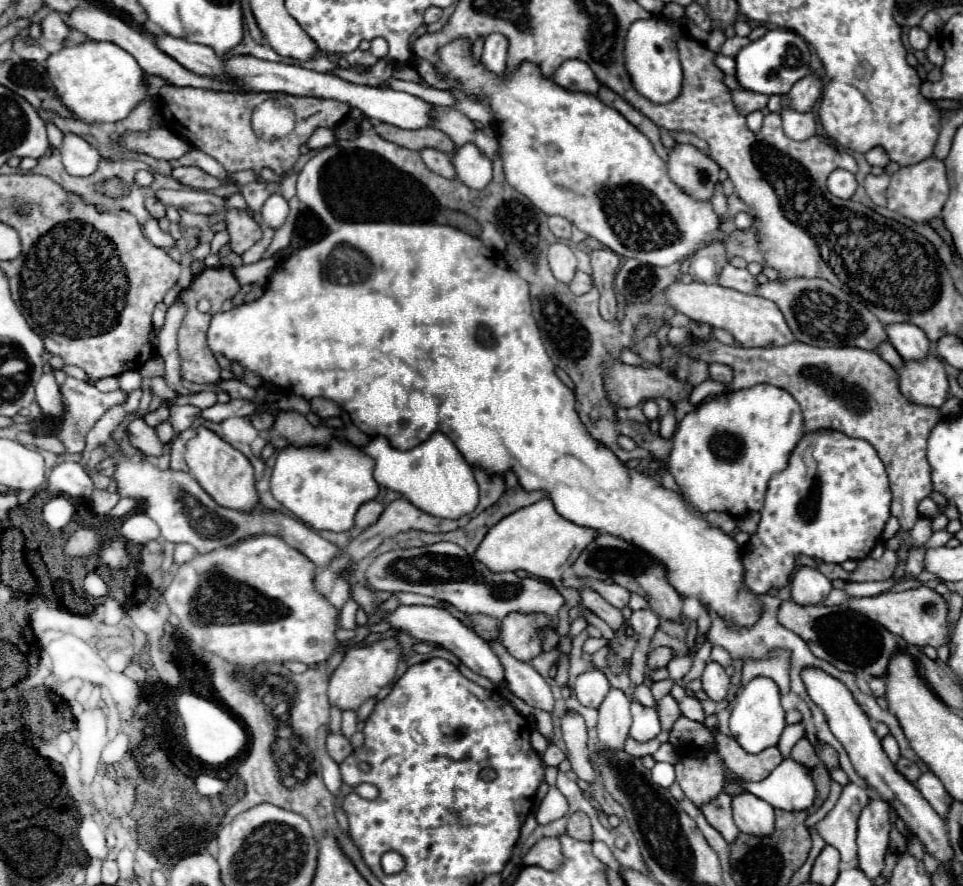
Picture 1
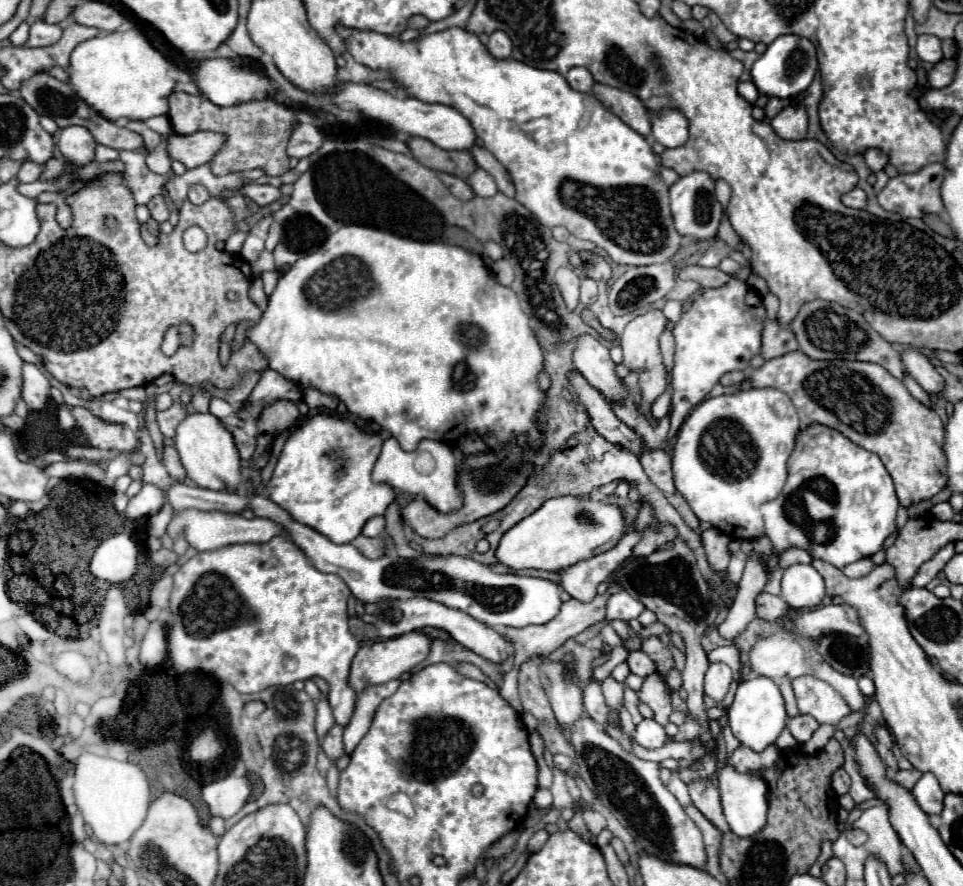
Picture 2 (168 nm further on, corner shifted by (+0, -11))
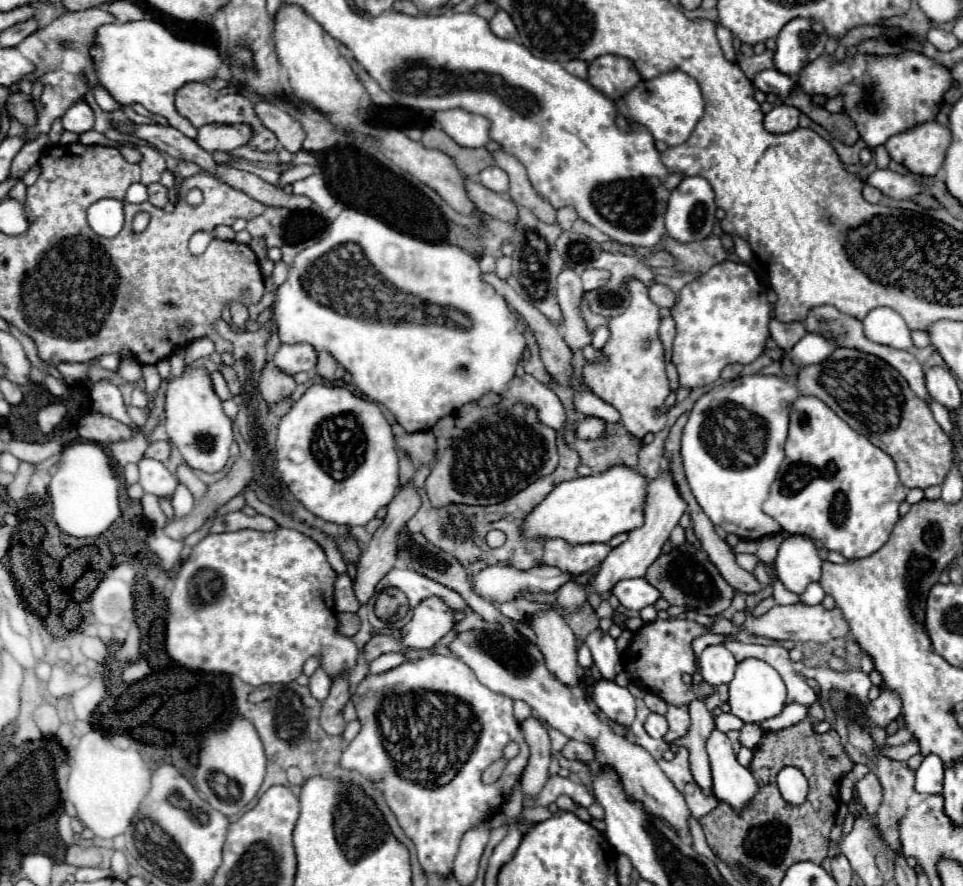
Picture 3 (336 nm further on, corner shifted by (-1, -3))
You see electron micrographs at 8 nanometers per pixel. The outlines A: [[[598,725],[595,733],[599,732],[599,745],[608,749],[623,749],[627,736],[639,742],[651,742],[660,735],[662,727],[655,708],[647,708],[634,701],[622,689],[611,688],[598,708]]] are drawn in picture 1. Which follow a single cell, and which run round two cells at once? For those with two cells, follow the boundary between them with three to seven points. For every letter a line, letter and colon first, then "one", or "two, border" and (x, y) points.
A: two, border (631, 699), (629, 705), (631, 715), (629, 735)

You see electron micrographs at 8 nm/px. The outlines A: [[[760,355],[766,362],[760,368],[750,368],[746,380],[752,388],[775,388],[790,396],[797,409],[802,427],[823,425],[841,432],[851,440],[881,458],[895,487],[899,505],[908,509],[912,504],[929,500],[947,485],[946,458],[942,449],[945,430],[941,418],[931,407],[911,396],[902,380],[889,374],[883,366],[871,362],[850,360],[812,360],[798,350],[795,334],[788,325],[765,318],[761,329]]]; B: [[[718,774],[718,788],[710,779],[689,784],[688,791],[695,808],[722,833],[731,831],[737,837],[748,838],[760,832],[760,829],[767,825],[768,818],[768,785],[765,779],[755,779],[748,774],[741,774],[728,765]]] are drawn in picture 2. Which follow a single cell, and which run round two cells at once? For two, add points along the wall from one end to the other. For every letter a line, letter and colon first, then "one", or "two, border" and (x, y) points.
A: two, border (797, 349), (781, 355), (765, 360)
B: two, border (718, 788), (722, 813), (730, 830)

